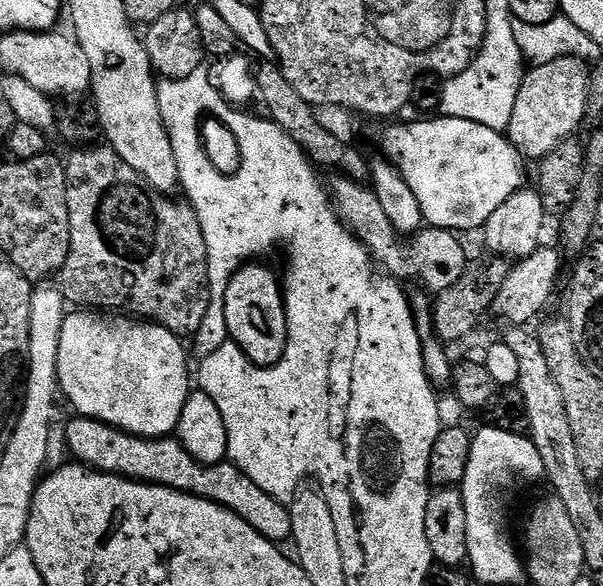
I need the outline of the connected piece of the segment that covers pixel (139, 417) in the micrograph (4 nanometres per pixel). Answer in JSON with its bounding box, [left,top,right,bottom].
[58,308,192,438]

